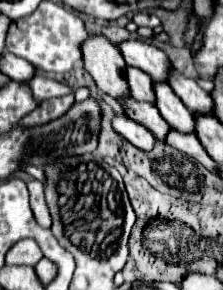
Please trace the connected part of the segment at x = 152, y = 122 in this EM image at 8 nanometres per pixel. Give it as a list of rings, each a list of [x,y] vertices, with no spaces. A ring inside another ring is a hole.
[[[124,98],[124,100],[120,100],[120,106],[122,106],[122,110],[124,110],[124,114],[128,118],[132,118],[134,122],[146,126],[158,140],[164,140],[166,130],[170,130],[170,126],[158,114],[154,104],[150,104],[150,102],[138,102],[134,98]]]

